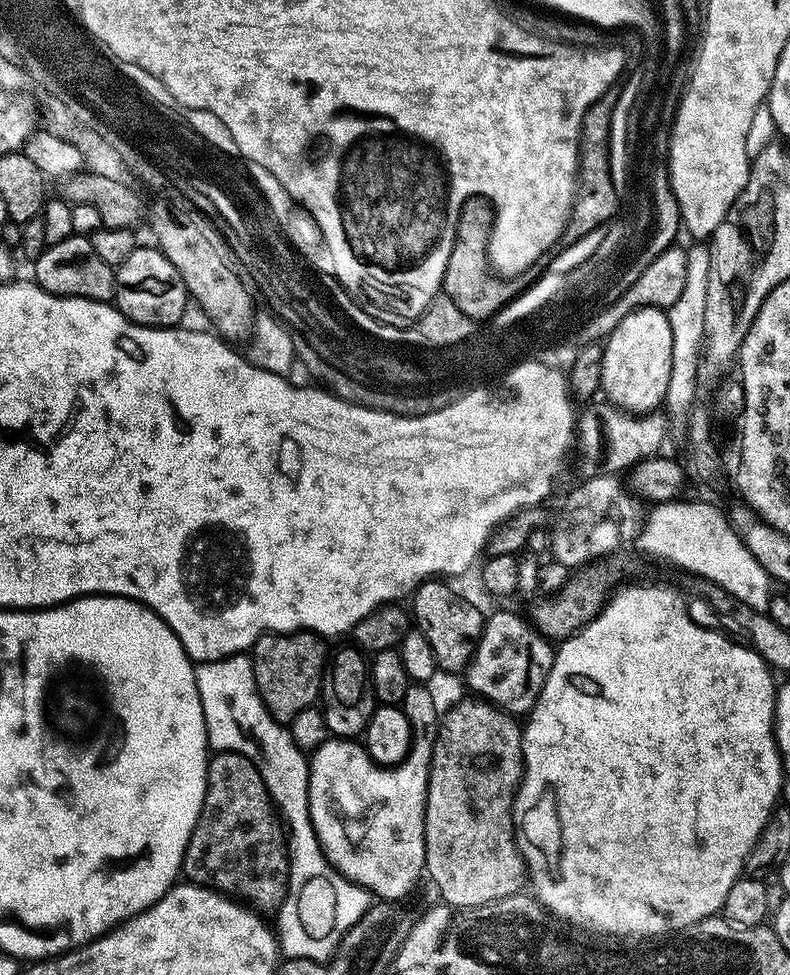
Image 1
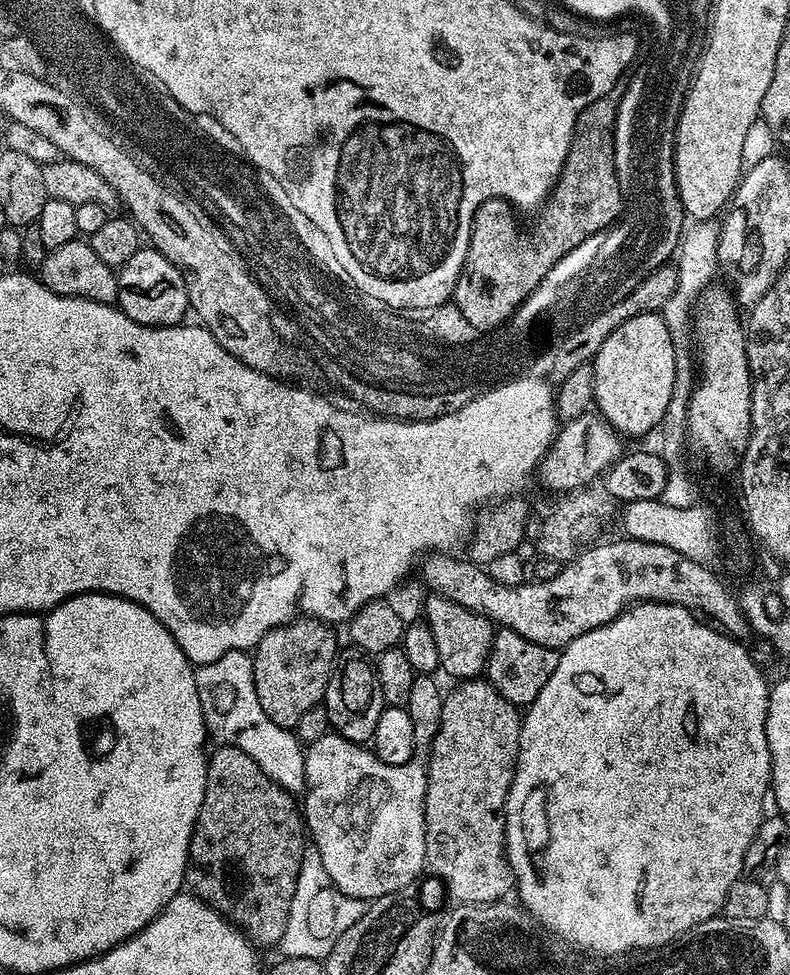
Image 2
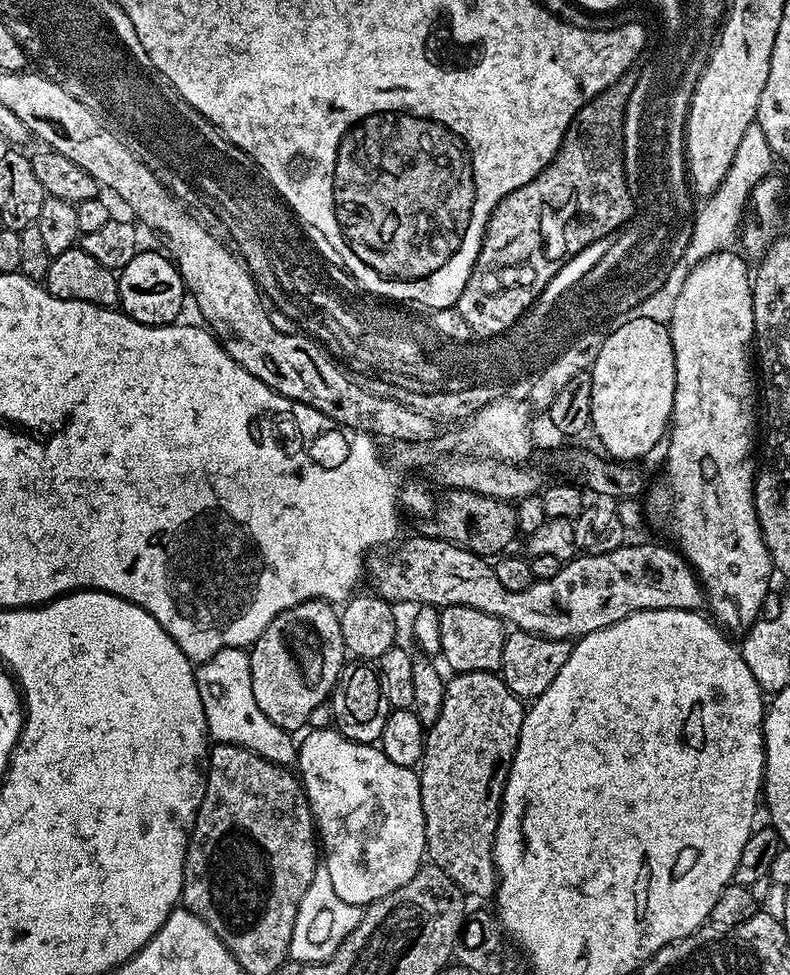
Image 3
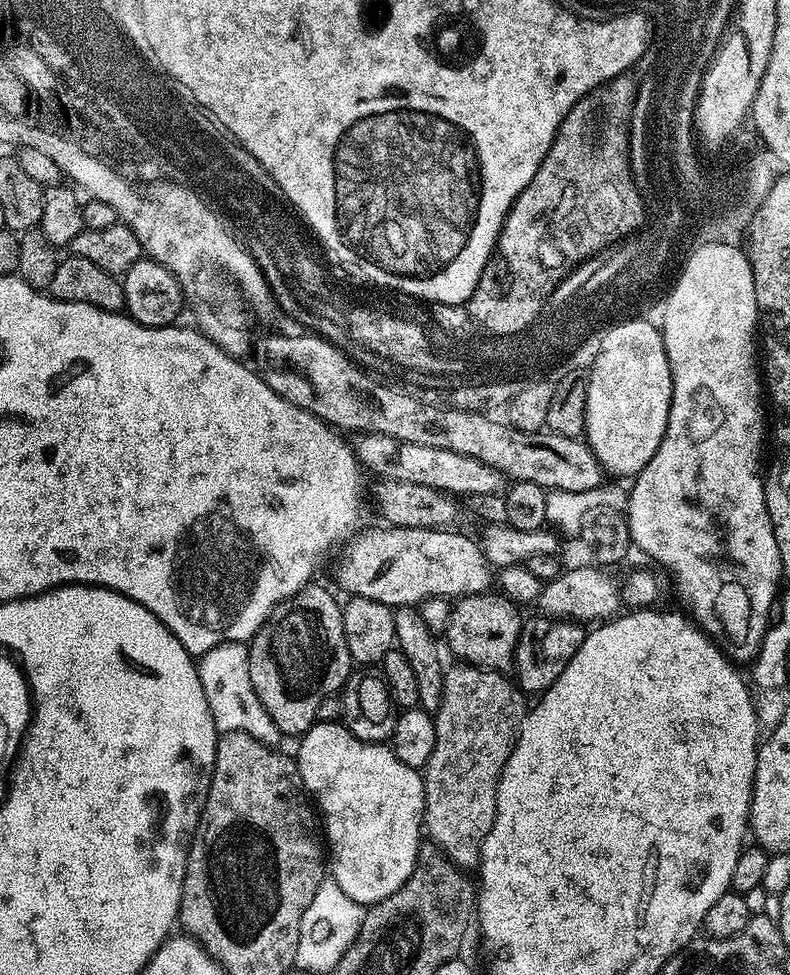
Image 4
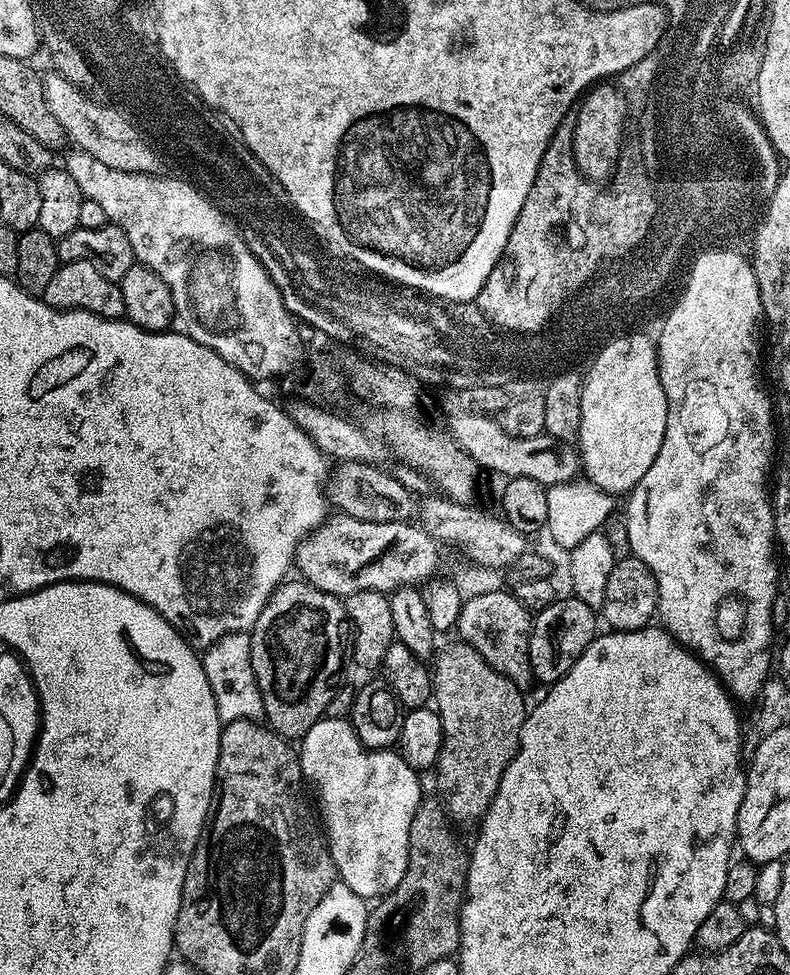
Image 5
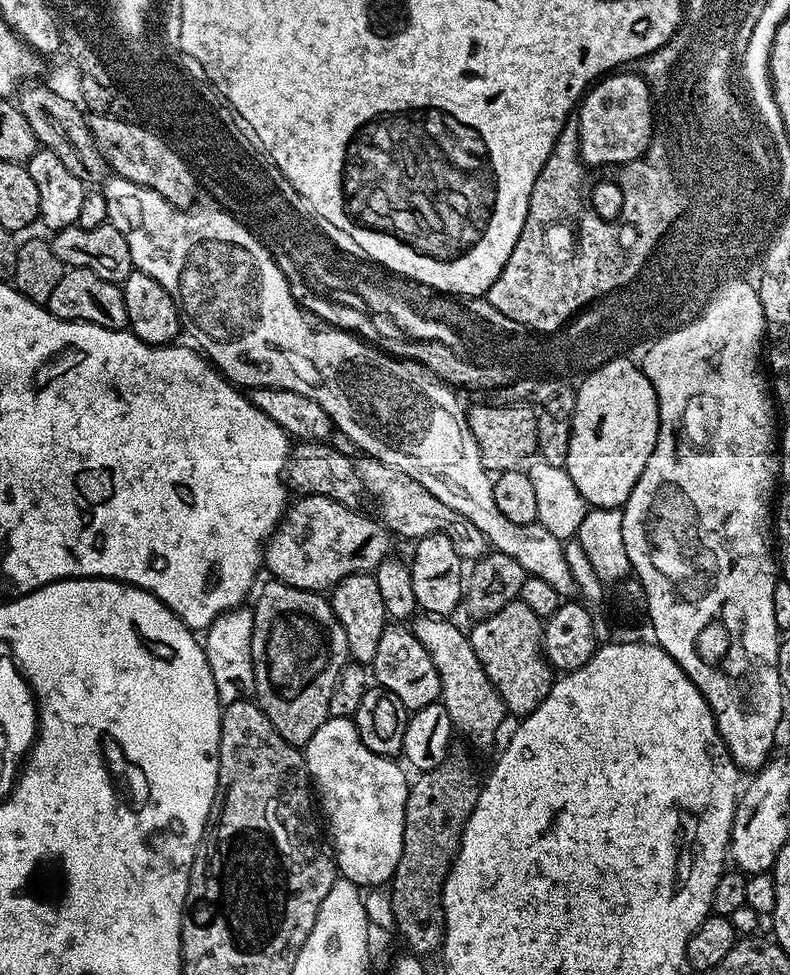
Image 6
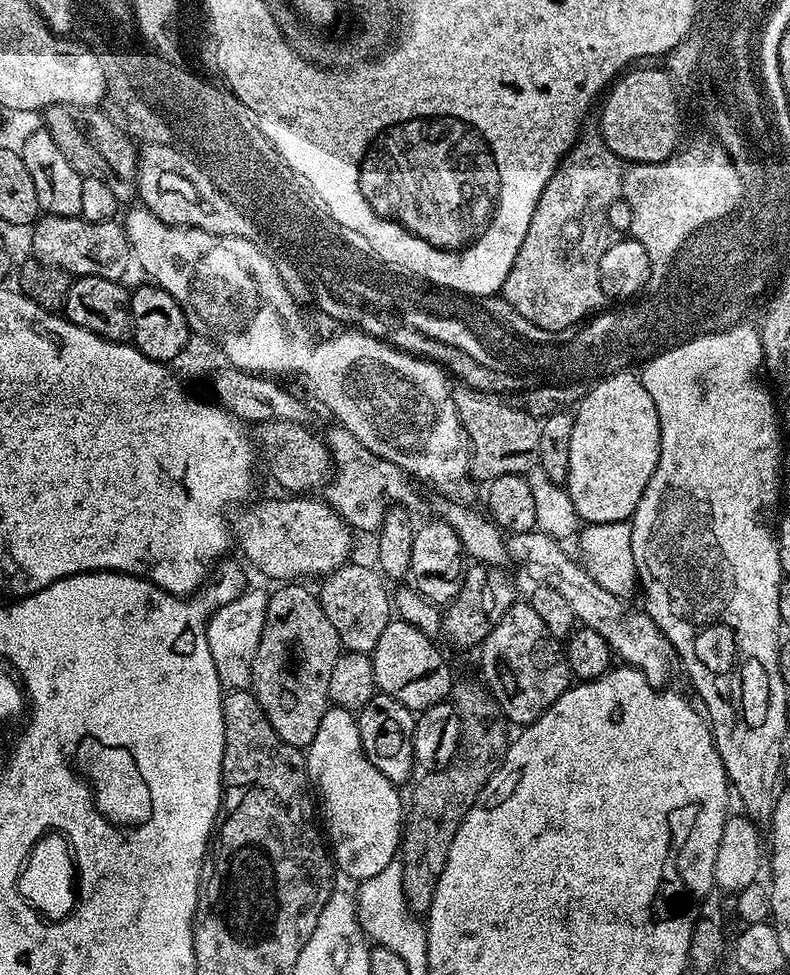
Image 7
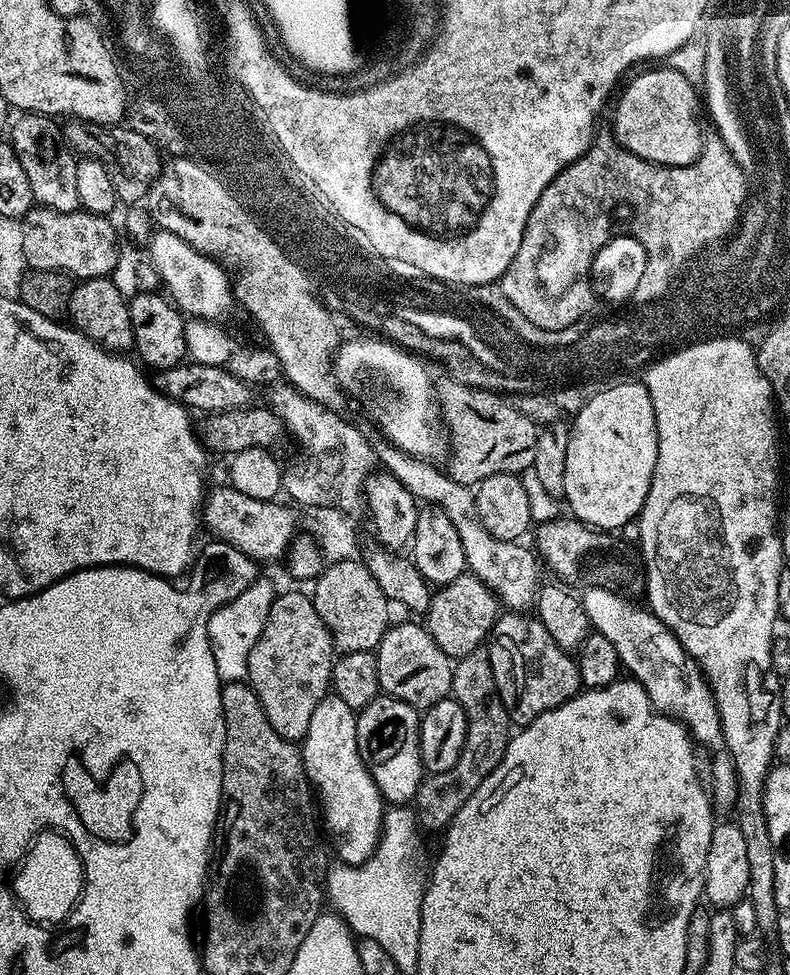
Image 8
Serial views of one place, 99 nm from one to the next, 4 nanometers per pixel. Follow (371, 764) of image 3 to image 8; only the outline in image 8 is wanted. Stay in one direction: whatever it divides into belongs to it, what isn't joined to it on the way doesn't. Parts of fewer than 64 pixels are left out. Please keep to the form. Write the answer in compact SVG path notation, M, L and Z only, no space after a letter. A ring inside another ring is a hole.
M329 694L314 710L310 718L310 730L306 730L302 741L304 772L318 797L322 820L331 847L334 852L336 847L340 855L340 864L367 862L380 840L386 811L386 801L360 757L356 741L356 718L354 709L346 706L346 702L339 700L336 695Z

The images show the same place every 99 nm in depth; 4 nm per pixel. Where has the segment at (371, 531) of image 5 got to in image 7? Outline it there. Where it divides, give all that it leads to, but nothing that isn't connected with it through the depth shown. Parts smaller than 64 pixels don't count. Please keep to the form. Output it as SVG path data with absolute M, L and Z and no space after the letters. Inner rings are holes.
M292 494L288 500L260 500L257 504L249 503L249 508L241 507L236 517L231 517L230 532L234 537L234 544L240 547L239 555L245 561L249 560L258 571L264 576L269 576L276 582L296 582L300 576L317 576L323 578L335 568L341 568L343 564L349 563L352 552L353 529L323 499L311 500L308 494Z

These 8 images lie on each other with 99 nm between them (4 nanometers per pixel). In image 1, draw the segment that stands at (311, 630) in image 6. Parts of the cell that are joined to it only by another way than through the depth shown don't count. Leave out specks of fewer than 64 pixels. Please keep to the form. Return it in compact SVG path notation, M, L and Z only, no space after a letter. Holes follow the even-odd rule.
M285 632L265 634L252 645L250 655L258 694L278 723L287 725L294 714L302 714L321 699L326 667L324 644L315 632Z

